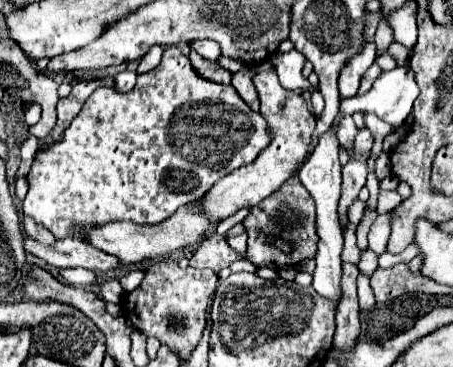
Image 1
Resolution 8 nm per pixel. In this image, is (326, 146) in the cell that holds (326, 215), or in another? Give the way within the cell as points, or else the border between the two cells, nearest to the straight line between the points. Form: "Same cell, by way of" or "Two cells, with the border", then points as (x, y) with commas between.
Same cell, by way of (326, 194)

